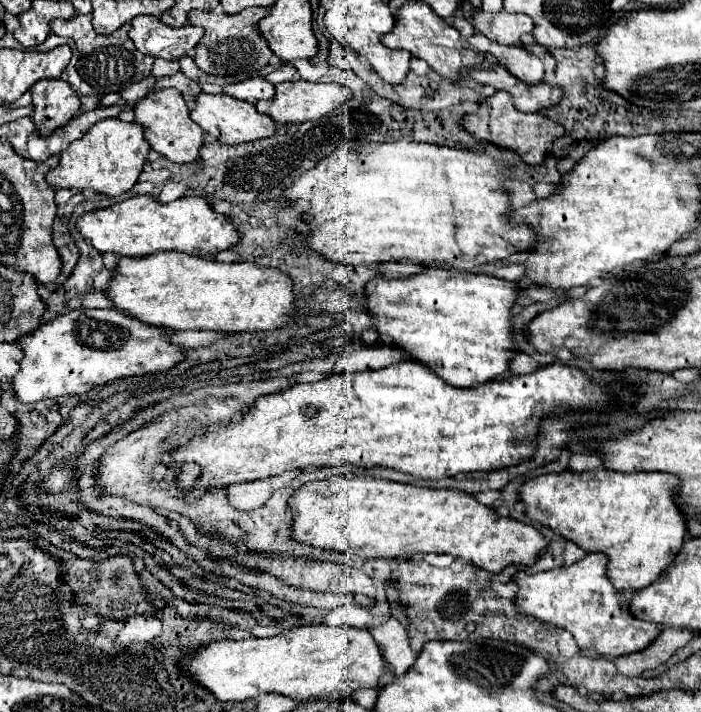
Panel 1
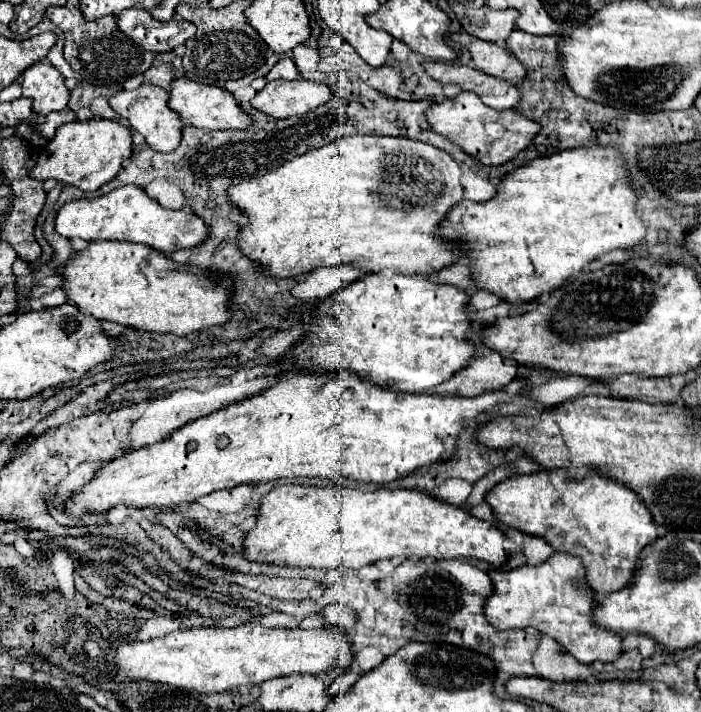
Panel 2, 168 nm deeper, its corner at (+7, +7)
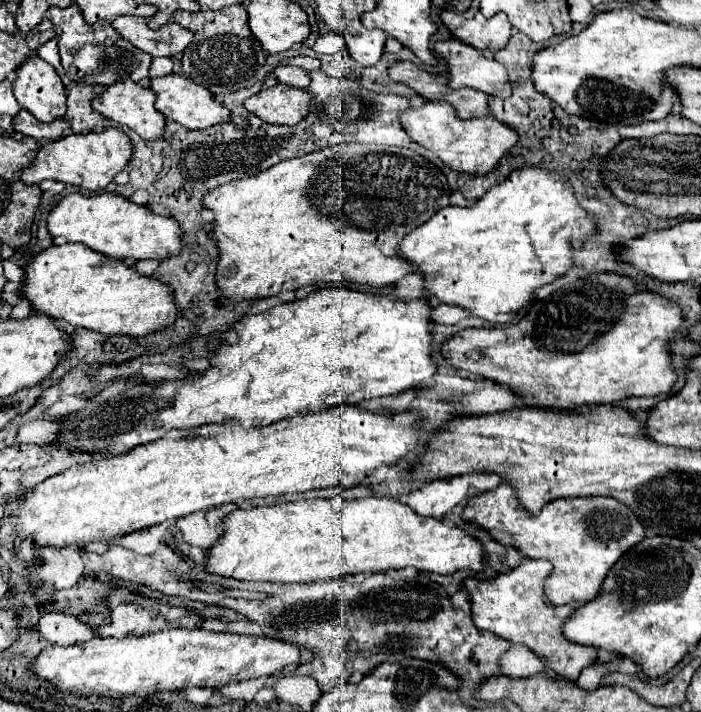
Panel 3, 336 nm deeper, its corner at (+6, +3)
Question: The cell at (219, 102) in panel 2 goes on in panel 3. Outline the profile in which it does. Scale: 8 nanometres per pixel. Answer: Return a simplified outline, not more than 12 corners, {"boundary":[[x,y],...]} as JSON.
{"boundary":[[181,74],[151,78],[155,108],[189,130],[229,122],[213,94]]}

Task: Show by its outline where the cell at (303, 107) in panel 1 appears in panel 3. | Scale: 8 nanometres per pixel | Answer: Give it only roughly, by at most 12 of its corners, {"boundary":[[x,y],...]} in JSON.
{"boundary":[[277,84],[247,98],[263,122],[295,126],[311,94]]}

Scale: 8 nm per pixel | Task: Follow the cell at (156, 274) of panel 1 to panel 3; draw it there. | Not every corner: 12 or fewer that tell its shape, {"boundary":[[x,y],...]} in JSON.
{"boundary":[[85,244],[49,246],[19,294],[107,336],[171,326],[171,288]]}

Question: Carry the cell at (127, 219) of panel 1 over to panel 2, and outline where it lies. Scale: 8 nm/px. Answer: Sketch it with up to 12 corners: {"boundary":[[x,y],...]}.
{"boundary":[[128,184],[64,204],[56,232],[164,254],[206,240],[206,220]]}

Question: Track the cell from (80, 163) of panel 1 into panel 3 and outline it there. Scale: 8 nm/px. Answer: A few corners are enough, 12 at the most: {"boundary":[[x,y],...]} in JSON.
{"boundary":[[119,128],[45,144],[21,176],[99,192],[127,166]]}

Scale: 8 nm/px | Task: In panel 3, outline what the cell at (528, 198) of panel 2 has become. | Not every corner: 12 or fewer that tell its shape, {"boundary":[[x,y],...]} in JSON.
{"boundary":[[513,170],[399,244],[493,324],[595,234],[565,176]]}

